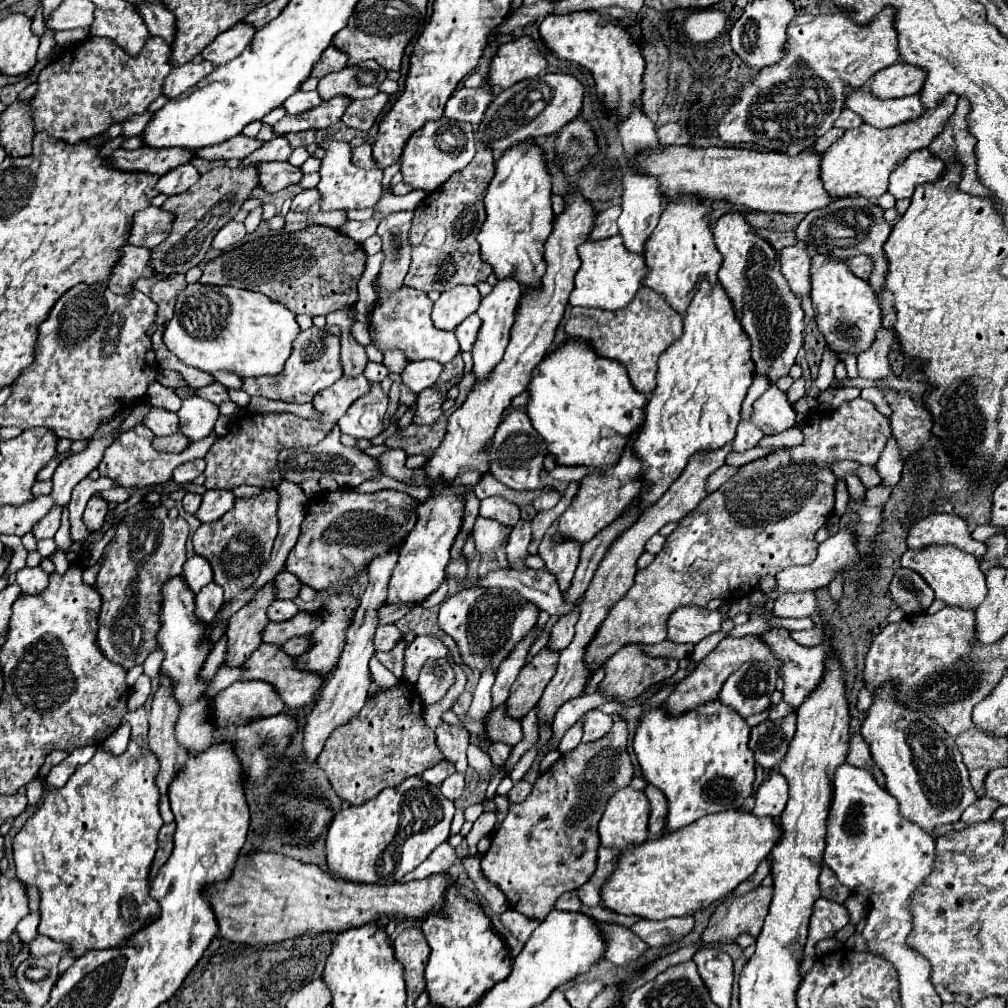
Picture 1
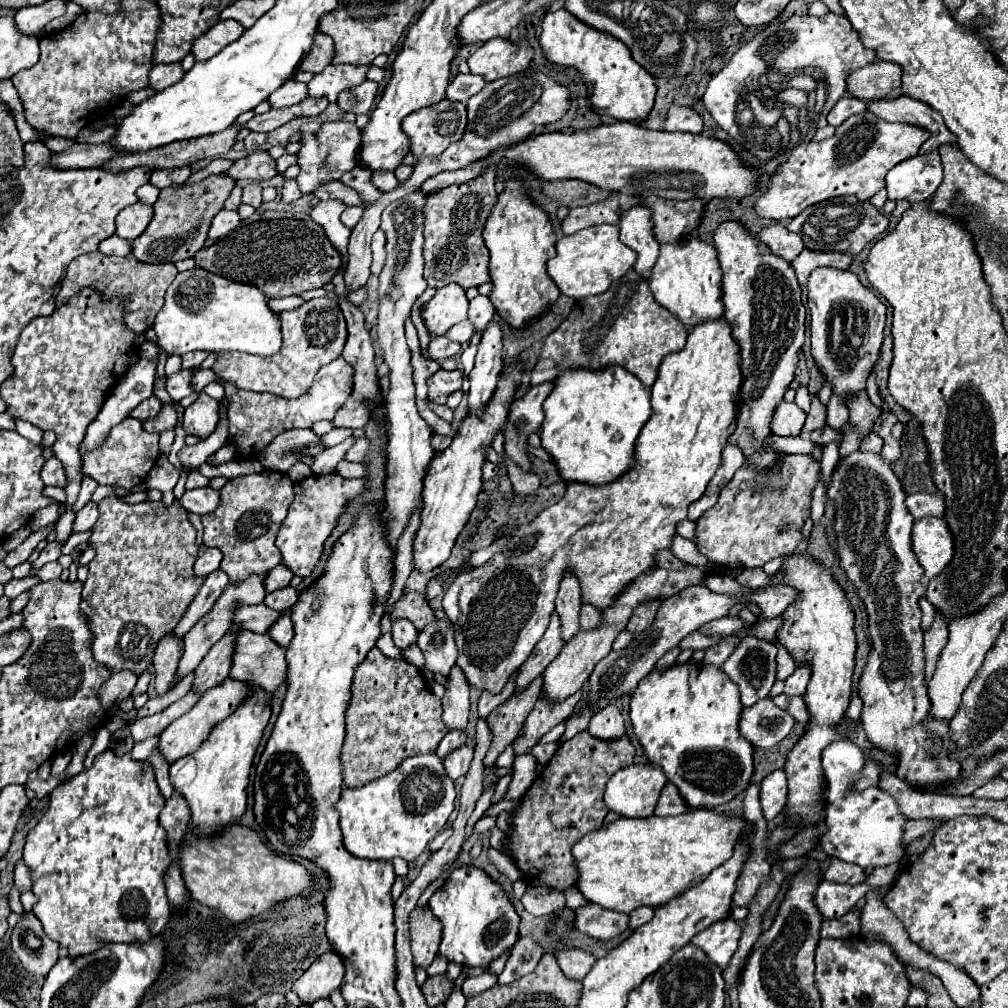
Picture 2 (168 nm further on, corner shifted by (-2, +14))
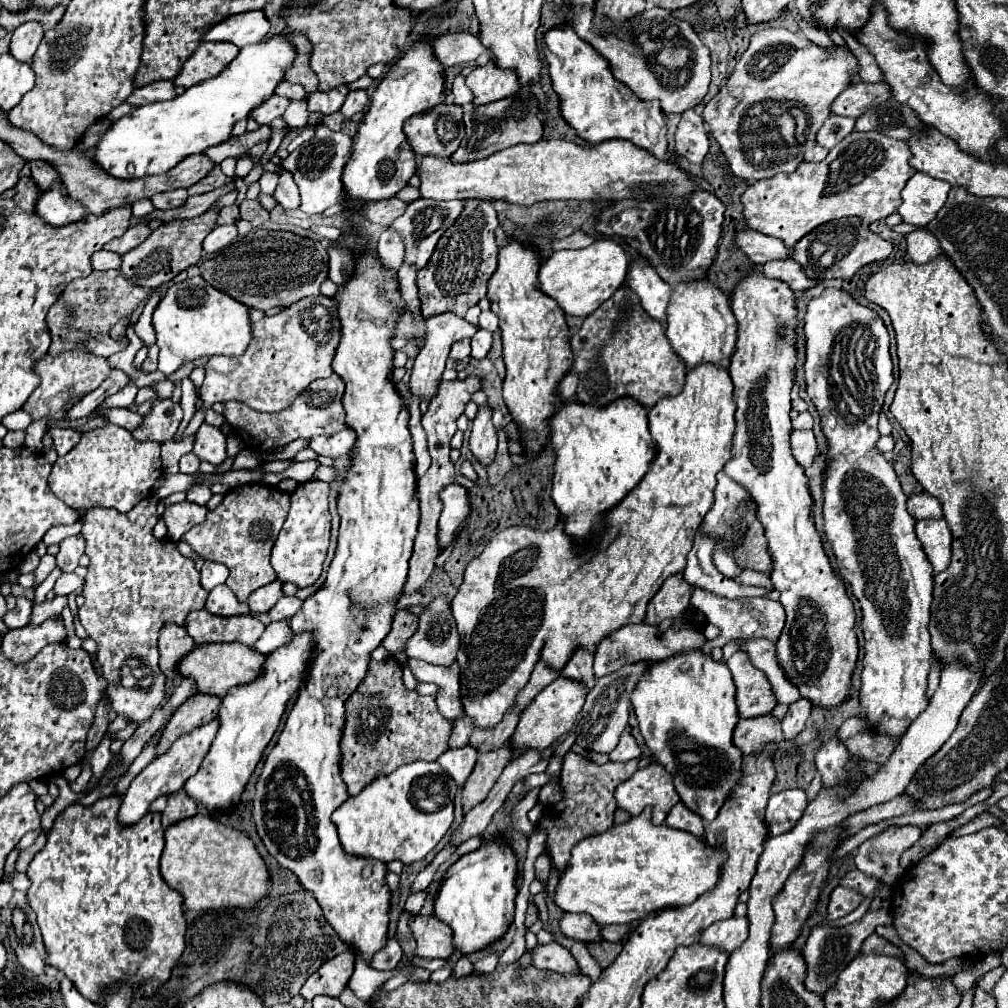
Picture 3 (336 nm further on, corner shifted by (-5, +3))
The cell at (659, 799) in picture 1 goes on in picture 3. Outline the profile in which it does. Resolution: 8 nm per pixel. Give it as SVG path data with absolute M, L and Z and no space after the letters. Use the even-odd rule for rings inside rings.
M681 801L669 811L665 825L673 827L673 829L691 831L693 835L699 835L699 837L703 835L703 819L699 815L695 815L693 811L689 811Z

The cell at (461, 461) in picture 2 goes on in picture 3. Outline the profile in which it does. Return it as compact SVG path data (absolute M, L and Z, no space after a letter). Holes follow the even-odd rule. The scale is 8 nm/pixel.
M451 483L447 487L443 487L443 491L439 493L441 503L443 503L443 511L439 517L439 531L437 531L437 543L439 549L447 549L459 533L459 527L467 521L469 513L471 513L471 499L465 487L461 487L459 483Z

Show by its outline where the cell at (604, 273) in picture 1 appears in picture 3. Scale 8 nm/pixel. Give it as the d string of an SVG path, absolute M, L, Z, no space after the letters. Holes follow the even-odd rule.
M597 239L587 249L555 251L539 269L541 291L553 297L567 315L589 315L599 309L617 287L623 285L627 275L627 255L613 239Z

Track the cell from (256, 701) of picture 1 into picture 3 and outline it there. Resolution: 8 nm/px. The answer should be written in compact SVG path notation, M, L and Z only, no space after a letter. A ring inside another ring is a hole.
M213 719L211 723L207 725L201 725L197 727L197 731L191 731L187 735L181 735L173 747L169 747L167 753L159 755L155 759L155 763L151 763L151 767L145 767L129 785L127 793L123 795L123 805L121 805L121 811L119 811L119 821L121 823L135 823L139 821L147 811L149 811L149 805L159 797L159 795L167 795L167 793L173 793L173 791L179 791L183 787L183 783L197 773L197 769L201 767L201 761L205 759L215 735L219 731L219 719Z

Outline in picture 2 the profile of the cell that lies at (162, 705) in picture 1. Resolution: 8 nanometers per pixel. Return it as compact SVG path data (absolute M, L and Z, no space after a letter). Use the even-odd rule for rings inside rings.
M168 632L160 638L156 654L154 654L154 672L156 672L156 692L158 696L164 696L170 690L170 684L174 680L178 660L184 650L184 640L176 634Z

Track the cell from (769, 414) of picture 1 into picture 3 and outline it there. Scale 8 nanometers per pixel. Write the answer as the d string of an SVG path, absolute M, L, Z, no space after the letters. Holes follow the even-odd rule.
M791 431L791 451L793 457L797 459L799 465L809 467L813 463L815 451L817 451L817 443L813 437L813 431Z

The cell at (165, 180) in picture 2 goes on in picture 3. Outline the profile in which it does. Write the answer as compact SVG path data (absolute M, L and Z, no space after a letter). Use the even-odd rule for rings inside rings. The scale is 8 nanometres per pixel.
M179 189L179 191L165 191L163 195L153 195L151 201L155 205L155 209L175 209L179 205L183 205L187 199L187 189Z

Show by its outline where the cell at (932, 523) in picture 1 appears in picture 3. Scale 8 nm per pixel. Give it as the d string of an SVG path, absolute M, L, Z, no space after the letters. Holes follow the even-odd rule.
M913 495L907 499L907 509L911 517L919 519L939 519L943 517L943 505L931 495Z

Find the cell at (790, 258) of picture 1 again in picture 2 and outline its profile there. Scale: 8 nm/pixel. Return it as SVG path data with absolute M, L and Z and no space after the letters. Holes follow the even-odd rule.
M772 224L768 228L762 228L762 232L756 234L756 240L766 244L772 250L772 254L784 258L786 262L792 262L796 254L804 250L802 238L790 232L784 224Z

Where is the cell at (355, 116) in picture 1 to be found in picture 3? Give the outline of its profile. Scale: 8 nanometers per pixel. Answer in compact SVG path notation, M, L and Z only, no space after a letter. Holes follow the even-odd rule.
M349 91L347 101L345 101L343 107L341 107L341 113L343 113L345 119L351 119L355 113L363 111L367 105L369 105L367 91Z

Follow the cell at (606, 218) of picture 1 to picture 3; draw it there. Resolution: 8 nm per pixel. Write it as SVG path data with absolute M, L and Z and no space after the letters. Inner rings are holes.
M575 231L573 235L565 237L565 239L555 239L553 241L553 249L561 251L561 249L583 249L589 247L595 241L595 237L583 233L583 231Z

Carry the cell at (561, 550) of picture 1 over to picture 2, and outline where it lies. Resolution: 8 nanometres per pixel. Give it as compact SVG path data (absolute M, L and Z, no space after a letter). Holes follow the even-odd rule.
M564 576L560 582L560 592L556 598L556 614L560 616L562 624L562 640L568 642L572 640L578 632L582 632L578 616L580 616L580 594L578 594L578 584L576 576Z

